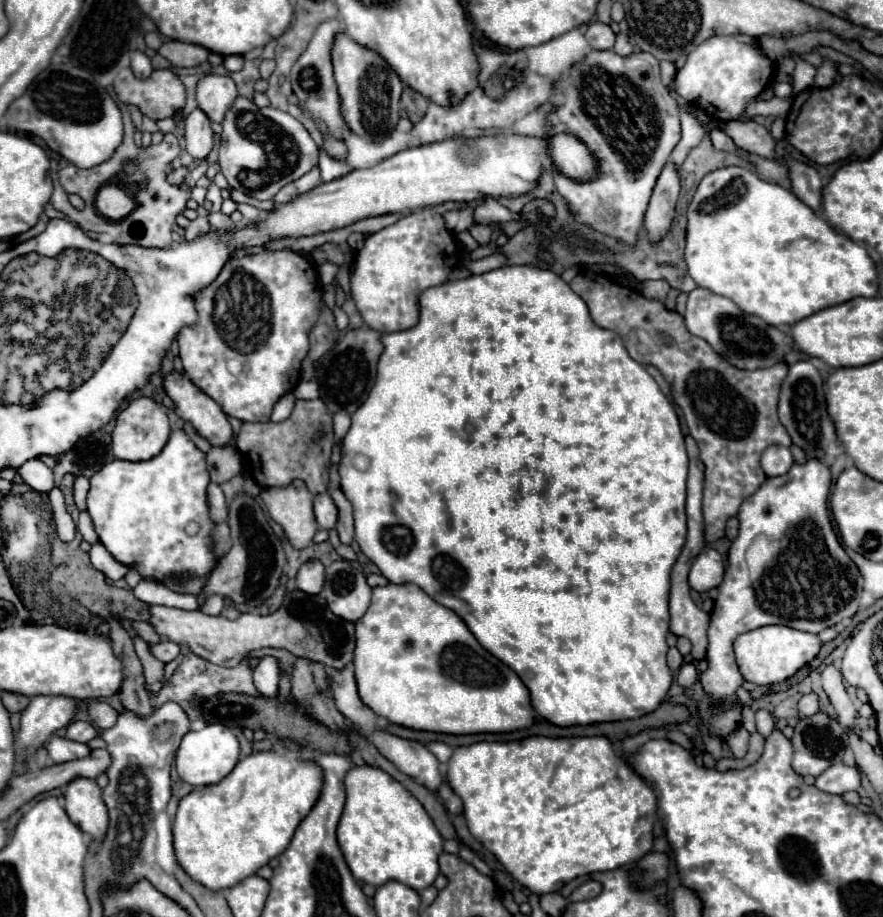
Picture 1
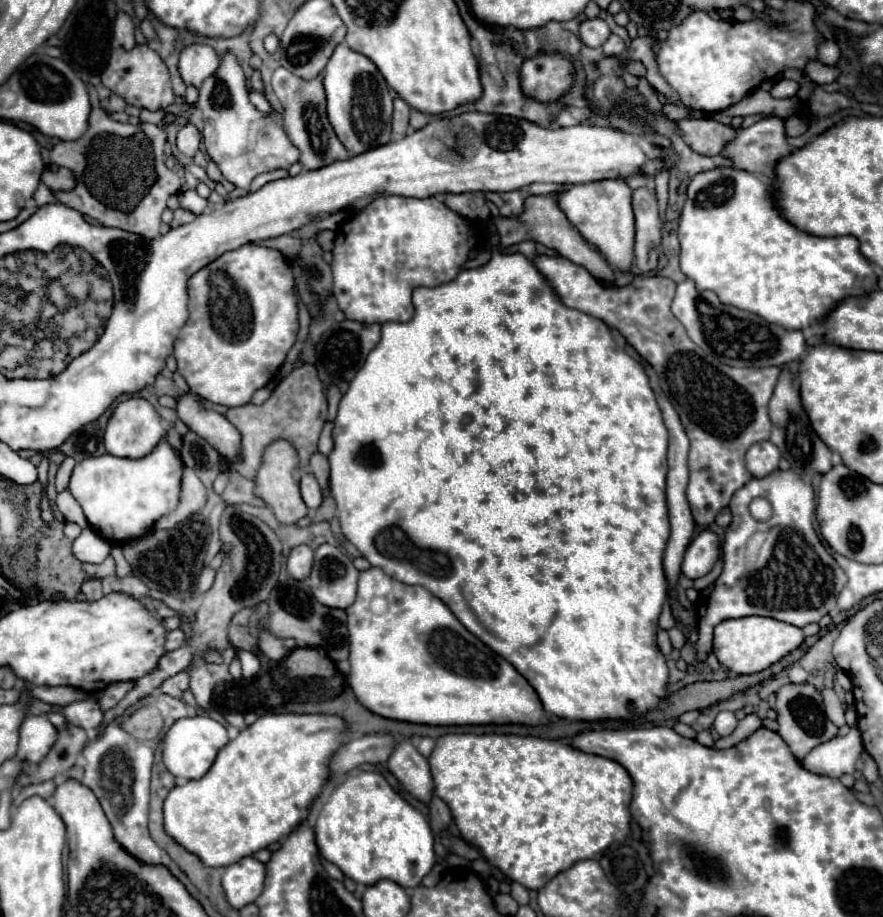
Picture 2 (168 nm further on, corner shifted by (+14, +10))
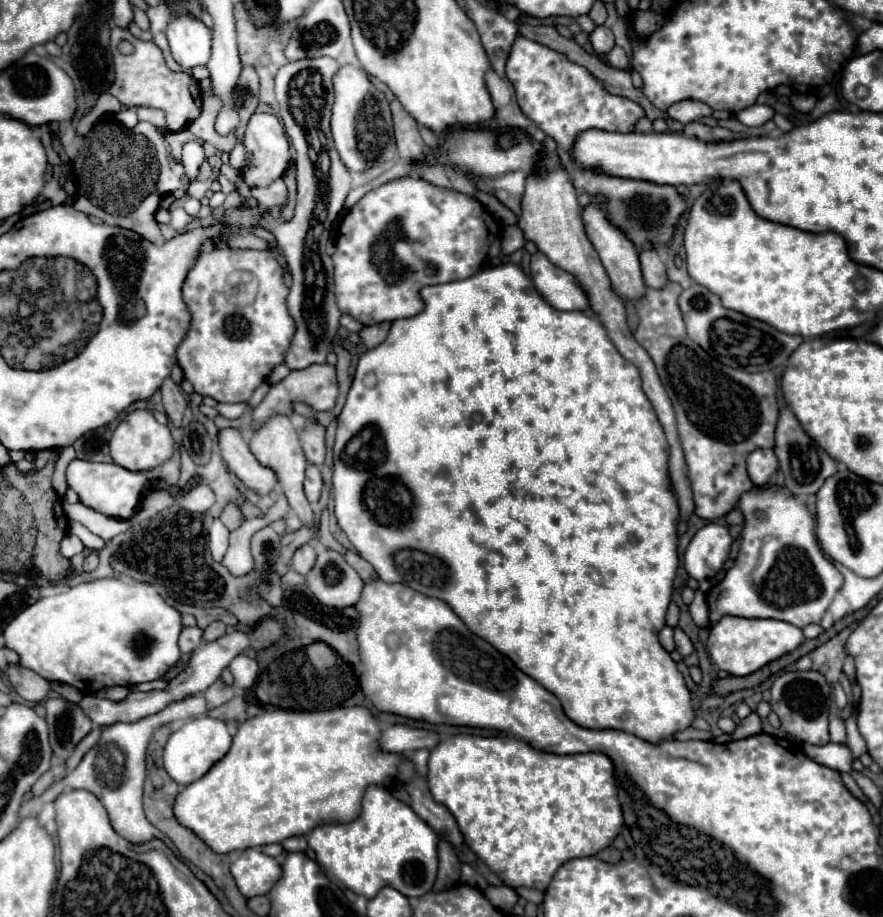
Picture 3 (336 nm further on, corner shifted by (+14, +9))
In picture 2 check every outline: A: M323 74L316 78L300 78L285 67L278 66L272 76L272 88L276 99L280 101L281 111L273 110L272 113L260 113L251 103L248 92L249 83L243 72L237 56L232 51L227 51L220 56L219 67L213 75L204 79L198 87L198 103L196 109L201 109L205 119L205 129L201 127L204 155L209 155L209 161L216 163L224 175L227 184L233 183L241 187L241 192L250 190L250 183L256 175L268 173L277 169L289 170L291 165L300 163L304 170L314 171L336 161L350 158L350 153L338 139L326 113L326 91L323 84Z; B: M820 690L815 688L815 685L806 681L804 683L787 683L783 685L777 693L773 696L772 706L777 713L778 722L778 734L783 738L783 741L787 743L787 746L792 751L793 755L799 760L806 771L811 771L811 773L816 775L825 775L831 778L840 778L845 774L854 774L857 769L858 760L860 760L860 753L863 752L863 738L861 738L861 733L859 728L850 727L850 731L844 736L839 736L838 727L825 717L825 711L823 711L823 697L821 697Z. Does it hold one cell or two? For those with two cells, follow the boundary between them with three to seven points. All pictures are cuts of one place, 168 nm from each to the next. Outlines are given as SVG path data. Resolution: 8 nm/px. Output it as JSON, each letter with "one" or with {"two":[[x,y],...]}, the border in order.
{"A":{"two":[[280,111],[279,114],[284,132],[299,151],[298,161]]},"B":{"two":[[837,734],[817,744],[800,761]]}}

